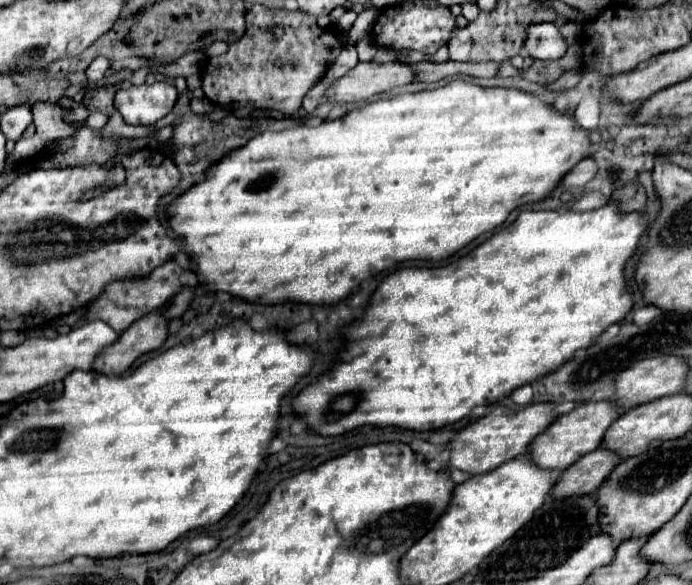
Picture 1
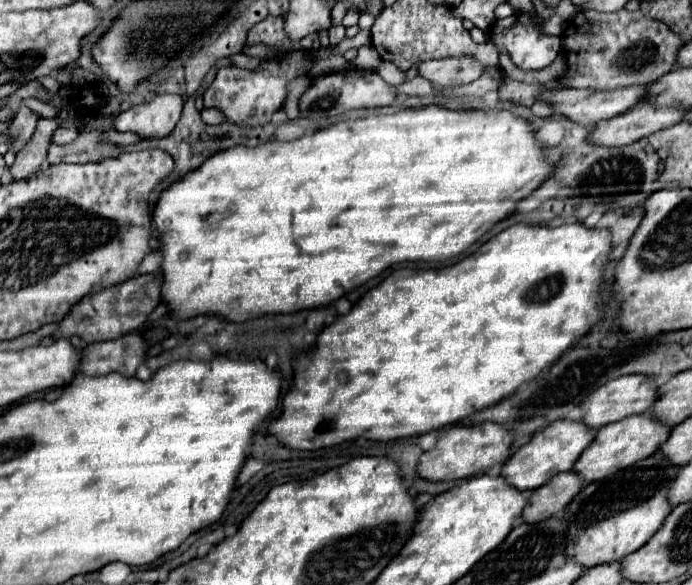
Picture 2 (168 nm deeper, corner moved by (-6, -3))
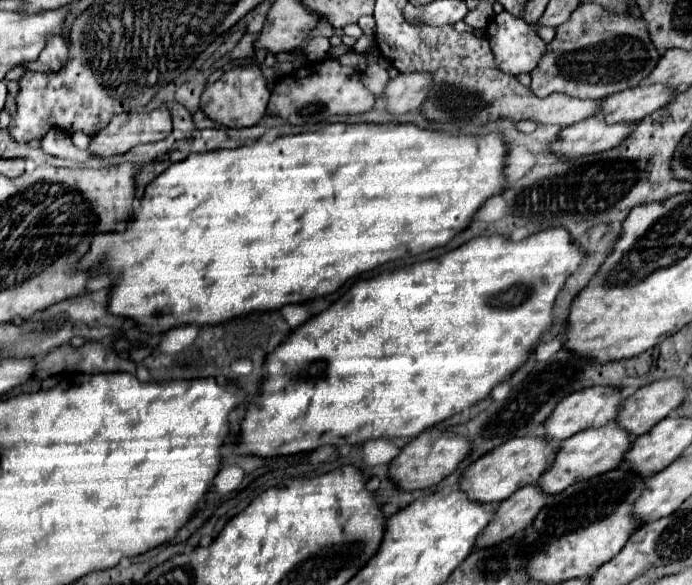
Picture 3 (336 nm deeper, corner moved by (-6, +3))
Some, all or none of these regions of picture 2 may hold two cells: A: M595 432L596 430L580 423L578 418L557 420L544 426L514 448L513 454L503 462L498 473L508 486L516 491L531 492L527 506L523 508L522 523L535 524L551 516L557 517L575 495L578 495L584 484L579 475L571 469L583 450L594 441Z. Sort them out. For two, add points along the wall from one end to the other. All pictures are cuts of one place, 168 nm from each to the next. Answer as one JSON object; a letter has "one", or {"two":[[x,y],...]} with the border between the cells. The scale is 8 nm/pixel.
{"A":{"two":[[570,470],[555,474],[531,492]]}}

